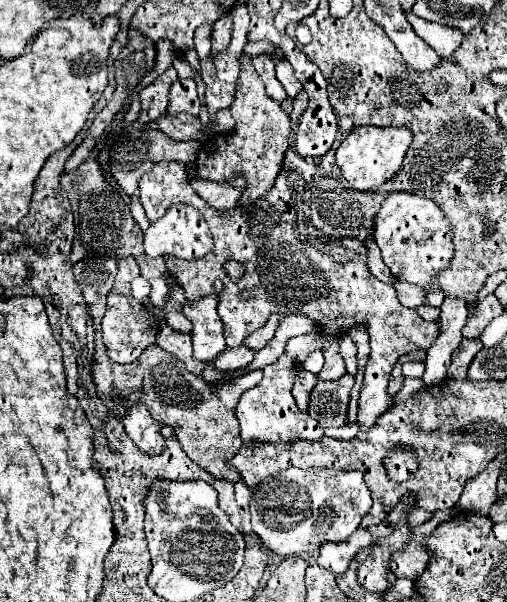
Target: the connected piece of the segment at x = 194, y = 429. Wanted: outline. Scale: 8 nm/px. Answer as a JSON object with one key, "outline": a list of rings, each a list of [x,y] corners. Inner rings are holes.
{"outline":[[[95,336],[93,360],[95,360],[95,366],[91,368],[93,382],[97,386],[97,392],[103,396],[105,406],[113,414],[121,414],[119,406],[129,408],[133,404],[145,404],[157,422],[175,428],[181,448],[197,466],[201,466],[219,480],[239,482],[239,472],[225,464],[243,446],[235,408],[239,394],[261,382],[261,370],[249,372],[233,382],[227,382],[217,390],[217,394],[213,394],[205,380],[187,372],[185,364],[175,360],[171,354],[163,352],[159,346],[145,350],[137,362],[117,364],[107,356],[103,340]]]}

